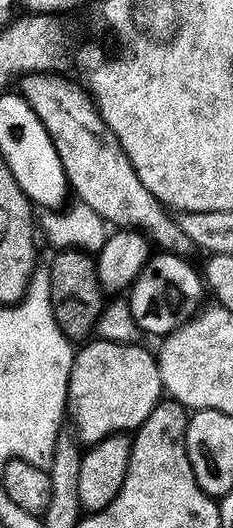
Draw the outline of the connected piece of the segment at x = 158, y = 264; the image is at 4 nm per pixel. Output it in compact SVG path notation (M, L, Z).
M156 252L148 257L145 267L132 283L129 290L132 318L144 334L156 333L156 338L162 339L191 320L204 304L204 278L187 260L183 255Z

